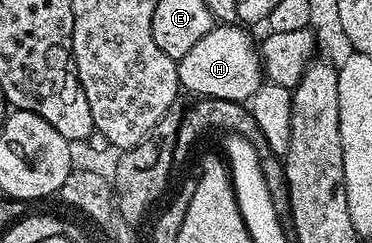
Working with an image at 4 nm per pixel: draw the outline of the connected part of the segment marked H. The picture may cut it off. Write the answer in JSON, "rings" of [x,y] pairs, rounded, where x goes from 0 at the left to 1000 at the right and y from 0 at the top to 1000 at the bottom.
{"rings":[[[589,95],[570,111],[535,173],[476,259],[481,342],[495,370],[527,383],[527,403],[672,420],[675,395],[712,342],[699,189],[640,99]]]}

